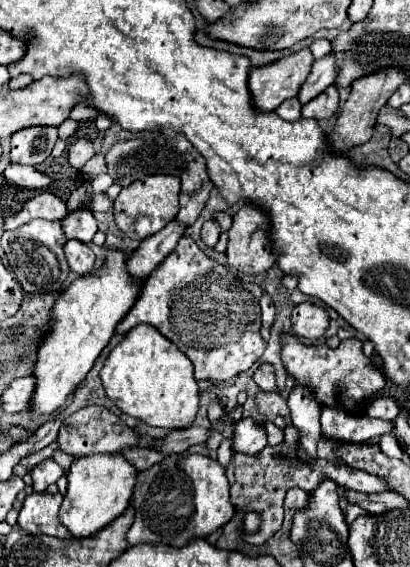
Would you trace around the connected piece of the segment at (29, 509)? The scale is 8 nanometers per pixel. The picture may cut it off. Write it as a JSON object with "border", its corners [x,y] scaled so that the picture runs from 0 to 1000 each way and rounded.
{"border":[[[80,868],[56,882],[41,928],[71,942],[115,942],[144,952],[168,949],[168,935],[144,921],[139,903],[154,875],[124,875],[115,868]]]}

